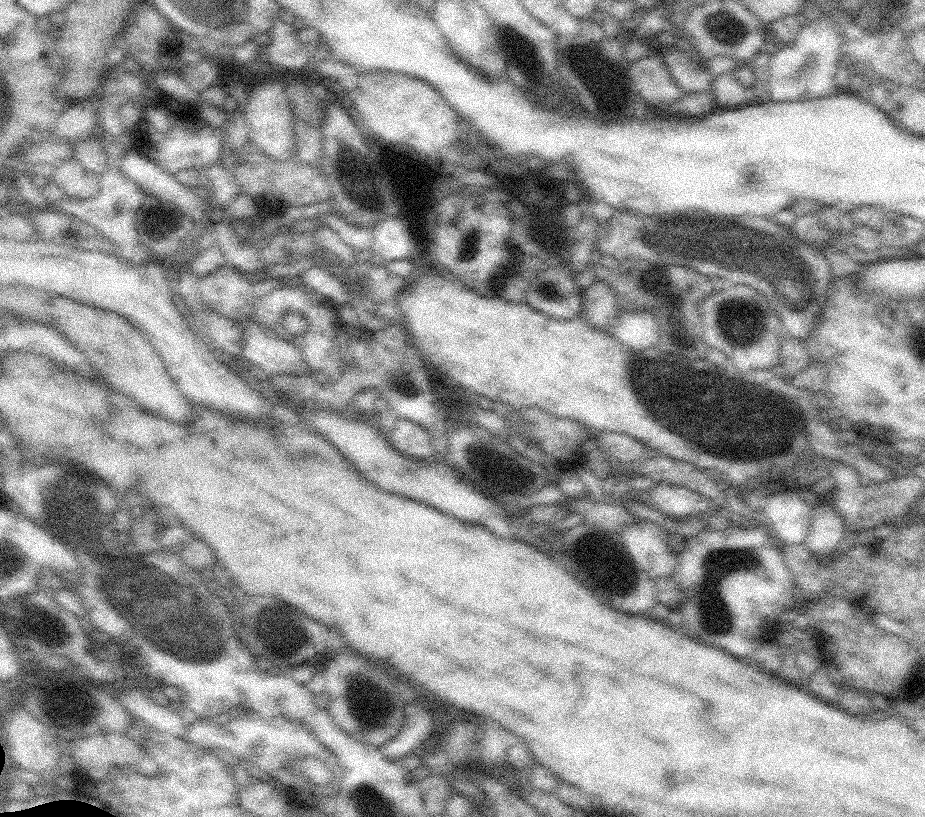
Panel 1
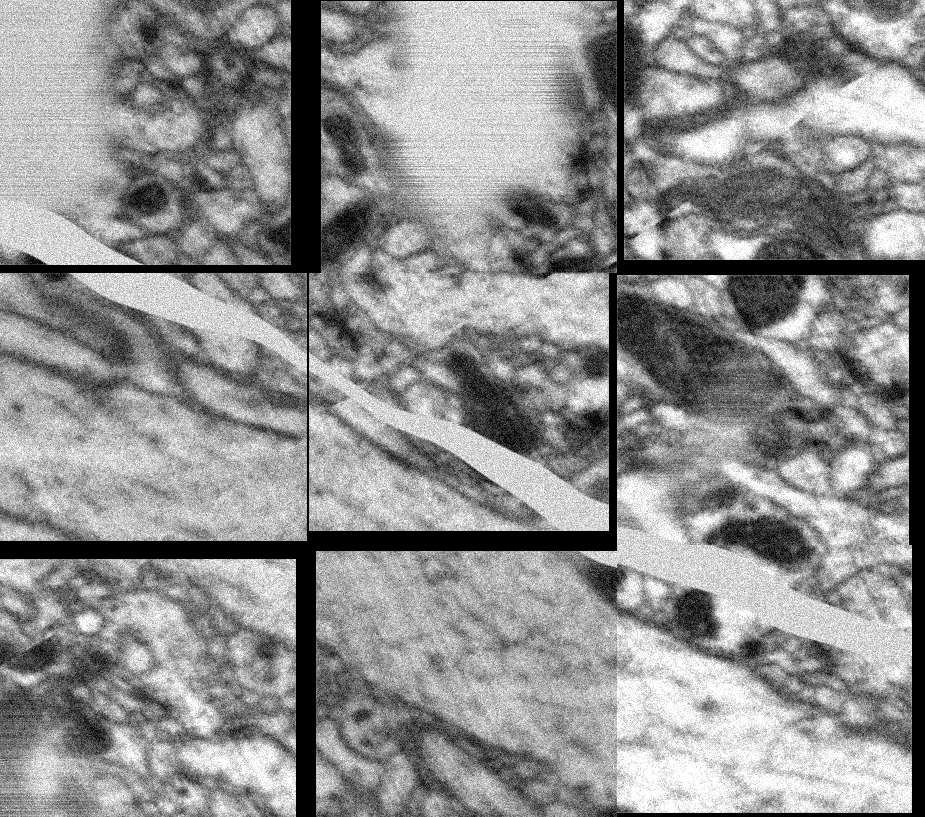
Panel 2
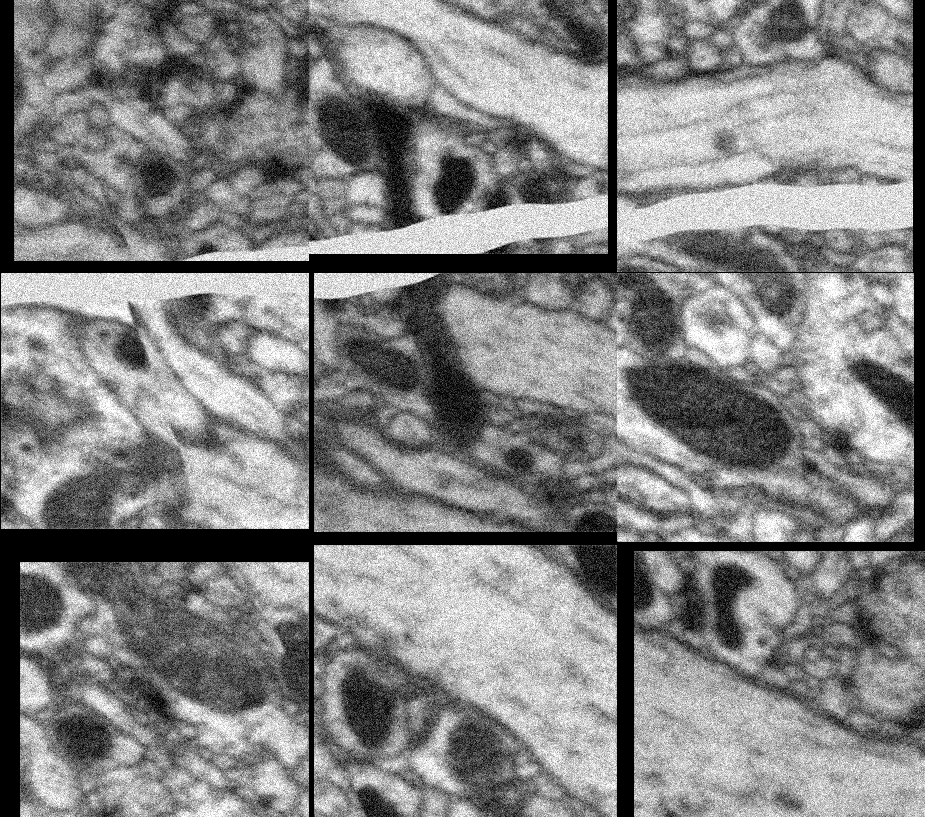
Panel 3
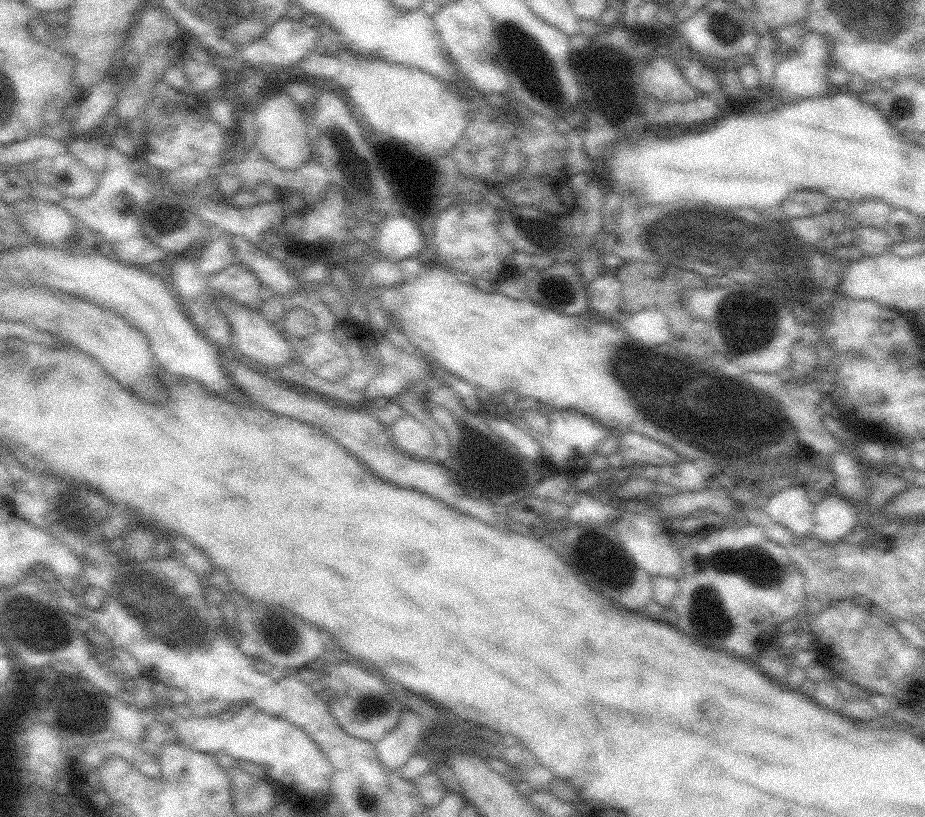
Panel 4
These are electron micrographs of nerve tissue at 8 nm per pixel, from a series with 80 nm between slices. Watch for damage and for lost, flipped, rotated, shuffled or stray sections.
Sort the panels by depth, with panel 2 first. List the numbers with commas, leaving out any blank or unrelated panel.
2, 4, 1, 3

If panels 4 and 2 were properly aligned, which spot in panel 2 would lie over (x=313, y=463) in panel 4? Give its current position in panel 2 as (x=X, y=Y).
(x=317, y=446)

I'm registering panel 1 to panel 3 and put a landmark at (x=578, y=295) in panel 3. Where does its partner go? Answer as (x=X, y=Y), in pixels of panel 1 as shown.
(x=577, y=309)

